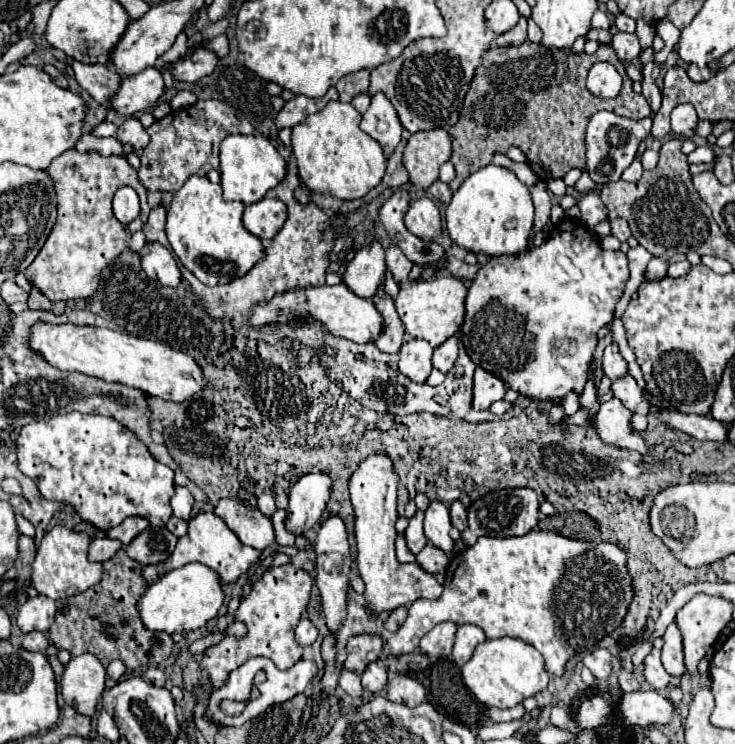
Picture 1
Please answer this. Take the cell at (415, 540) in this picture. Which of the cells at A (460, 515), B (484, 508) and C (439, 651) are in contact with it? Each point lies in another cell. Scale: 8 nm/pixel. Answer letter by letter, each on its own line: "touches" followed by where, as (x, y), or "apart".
A: apart
B: apart
C: apart

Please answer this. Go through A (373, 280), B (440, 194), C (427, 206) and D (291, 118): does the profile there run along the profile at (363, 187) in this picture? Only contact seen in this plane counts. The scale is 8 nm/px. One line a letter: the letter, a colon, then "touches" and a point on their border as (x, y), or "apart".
A: apart
B: apart
C: apart
D: touches (314, 112)

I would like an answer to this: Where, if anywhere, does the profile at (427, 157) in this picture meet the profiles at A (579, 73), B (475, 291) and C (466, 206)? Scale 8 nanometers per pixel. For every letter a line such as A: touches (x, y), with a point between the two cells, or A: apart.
A: touches (451, 143)
B: apart
C: apart

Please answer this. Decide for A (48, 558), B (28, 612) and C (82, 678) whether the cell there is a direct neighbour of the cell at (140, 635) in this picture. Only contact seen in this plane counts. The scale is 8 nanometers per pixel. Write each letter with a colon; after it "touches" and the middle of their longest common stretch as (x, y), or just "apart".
A: touches (85, 589)
B: touches (54, 616)
C: touches (90, 653)

